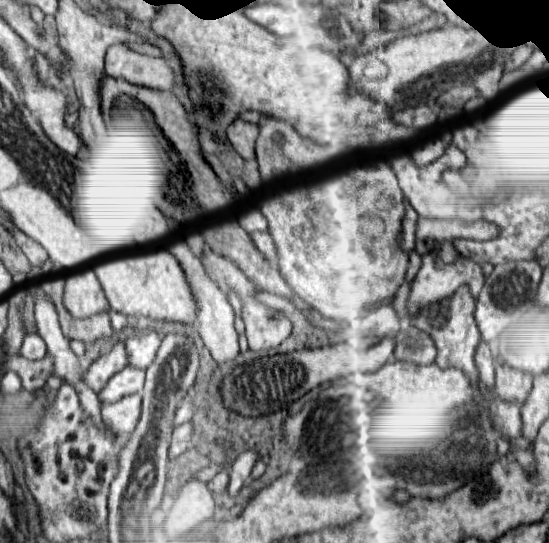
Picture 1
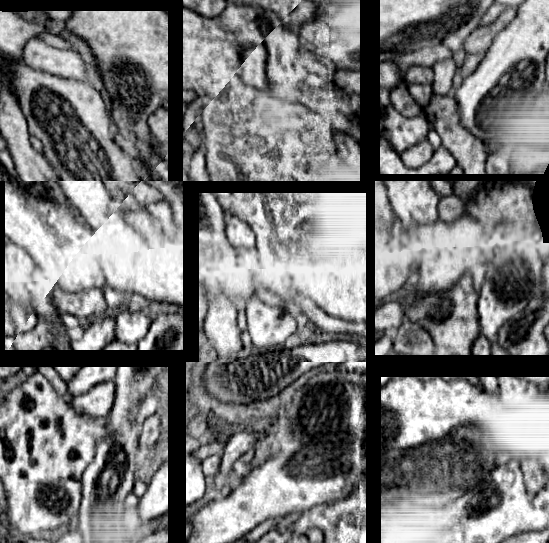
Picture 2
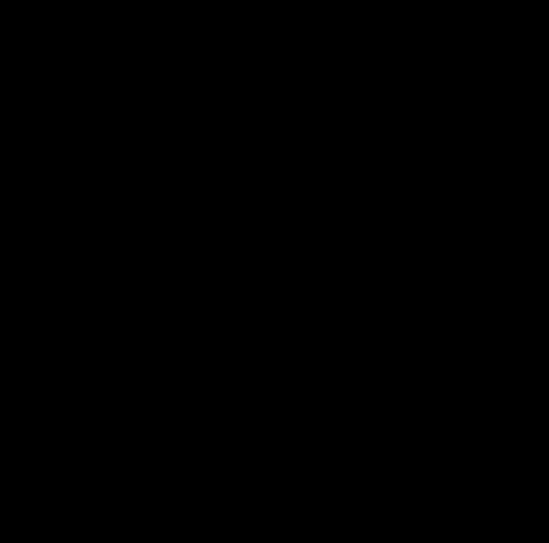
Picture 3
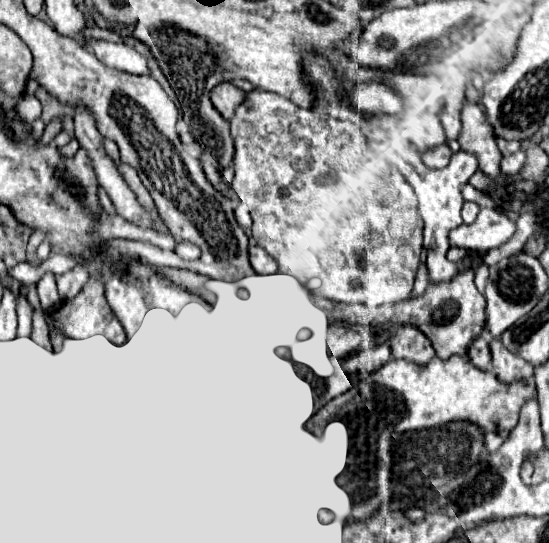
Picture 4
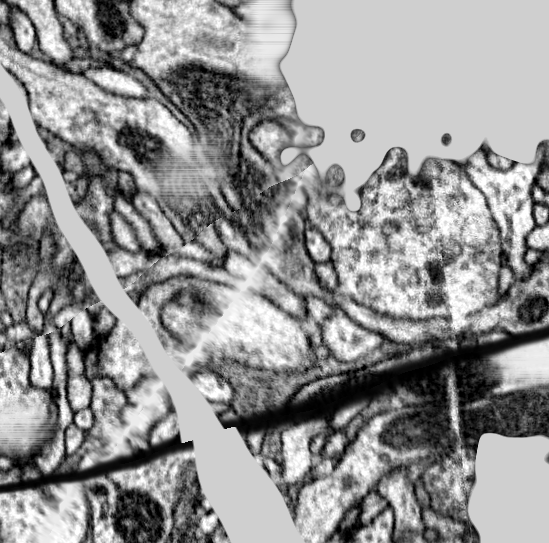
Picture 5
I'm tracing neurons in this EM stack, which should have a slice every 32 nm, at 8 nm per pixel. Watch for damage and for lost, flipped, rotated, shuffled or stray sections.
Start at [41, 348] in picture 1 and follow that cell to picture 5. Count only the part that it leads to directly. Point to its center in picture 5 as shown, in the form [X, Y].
[84, 419]

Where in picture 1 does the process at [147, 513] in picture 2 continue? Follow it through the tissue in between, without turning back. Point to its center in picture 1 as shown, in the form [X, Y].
[196, 502]

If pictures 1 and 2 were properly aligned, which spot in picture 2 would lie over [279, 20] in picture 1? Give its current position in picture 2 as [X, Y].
[206, 4]

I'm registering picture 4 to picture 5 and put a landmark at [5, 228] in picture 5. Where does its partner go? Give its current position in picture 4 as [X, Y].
[10, 177]

